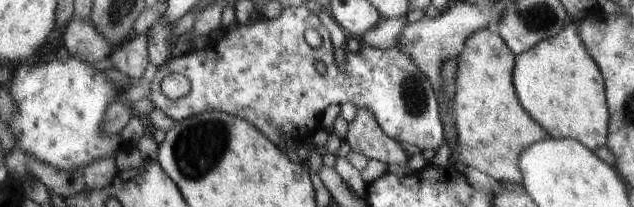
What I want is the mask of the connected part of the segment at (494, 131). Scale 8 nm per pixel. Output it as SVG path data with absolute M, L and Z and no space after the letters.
M482 28L471 38L460 62L454 116L460 132L460 152L452 164L465 163L505 184L523 184L520 156L532 144L549 138L548 132L529 116L519 102L513 84L514 53L500 33Z

